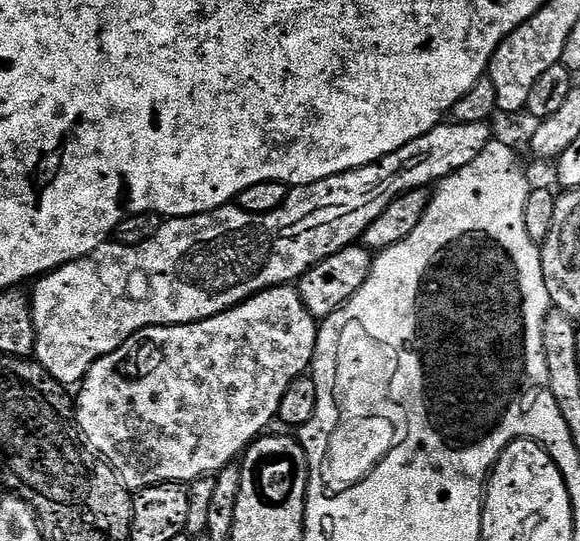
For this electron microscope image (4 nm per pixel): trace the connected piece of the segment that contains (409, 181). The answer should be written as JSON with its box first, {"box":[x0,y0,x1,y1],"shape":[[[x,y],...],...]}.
{"box":[30,121,493,387],"shape":[[[482,121],[481,123],[465,123],[464,125],[440,123],[436,129],[430,129],[425,135],[413,139],[413,143],[409,143],[405,147],[393,151],[389,156],[383,157],[380,161],[375,161],[371,165],[366,165],[360,169],[350,169],[341,175],[333,175],[329,179],[321,179],[317,183],[294,186],[294,188],[288,192],[287,198],[283,200],[281,205],[268,213],[246,213],[245,210],[239,208],[238,204],[232,203],[230,205],[222,205],[222,207],[214,209],[213,211],[198,213],[192,217],[166,218],[166,220],[162,222],[163,226],[161,226],[152,237],[145,238],[140,245],[111,245],[112,243],[98,245],[88,257],[82,257],[76,261],[65,263],[60,269],[55,269],[51,273],[45,273],[34,282],[35,293],[32,292],[30,294],[31,314],[33,315],[33,323],[35,324],[34,360],[38,361],[39,366],[44,369],[46,373],[53,375],[53,379],[58,381],[60,385],[64,387],[75,387],[82,382],[83,377],[89,371],[89,367],[93,363],[97,363],[97,359],[101,359],[105,355],[117,351],[117,347],[121,347],[121,343],[125,343],[137,331],[148,329],[154,325],[188,325],[194,321],[209,319],[213,315],[224,313],[226,309],[231,309],[235,305],[241,304],[242,301],[249,299],[255,293],[272,289],[278,285],[289,285],[298,282],[299,278],[309,272],[310,269],[307,265],[314,267],[317,263],[321,262],[321,260],[359,241],[359,238],[355,235],[355,217],[347,217],[347,213],[355,213],[355,209],[359,209],[359,205],[367,205],[367,201],[375,201],[375,193],[383,193],[383,189],[399,189],[399,192],[404,194],[405,191],[409,191],[410,189],[422,189],[424,187],[434,186],[450,173],[461,171],[461,167],[473,163],[473,159],[482,157],[487,153],[487,145],[493,140],[491,127],[492,126],[486,121]]]}

